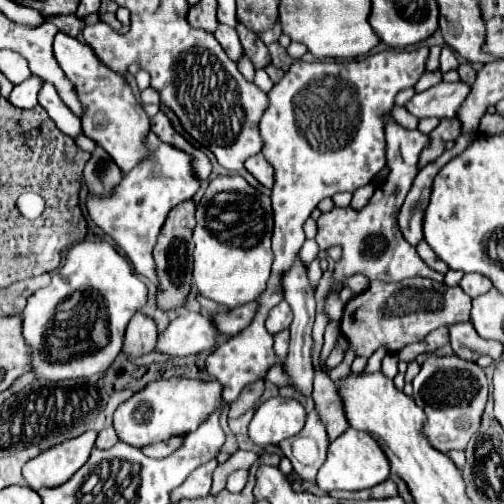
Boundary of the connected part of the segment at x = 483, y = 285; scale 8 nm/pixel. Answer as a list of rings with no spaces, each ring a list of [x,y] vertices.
[[[468,273],[462,277],[460,281],[460,287],[464,289],[464,293],[468,293],[472,299],[478,297],[478,295],[484,295],[492,289],[492,283],[488,281],[488,277],[482,277],[478,273]]]

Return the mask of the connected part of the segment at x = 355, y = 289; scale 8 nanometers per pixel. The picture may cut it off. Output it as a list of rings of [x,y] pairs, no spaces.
[[[354,275],[354,277],[350,277],[346,283],[344,283],[344,287],[348,287],[352,293],[362,293],[364,289],[368,289],[368,279],[366,277],[362,277],[362,275]]]

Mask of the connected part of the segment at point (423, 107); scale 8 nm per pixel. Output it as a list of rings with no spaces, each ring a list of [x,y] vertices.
[[[442,81],[422,93],[416,93],[404,107],[418,119],[456,117],[456,111],[468,93],[470,93],[470,87],[462,81],[458,81],[458,83]]]

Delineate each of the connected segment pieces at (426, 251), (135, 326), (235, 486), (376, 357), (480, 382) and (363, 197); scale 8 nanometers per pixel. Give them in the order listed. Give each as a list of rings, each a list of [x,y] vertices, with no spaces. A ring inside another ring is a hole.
[[[420,241],[418,247],[416,247],[416,251],[418,251],[420,259],[422,259],[428,267],[432,267],[434,271],[438,271],[438,273],[446,273],[446,271],[448,271],[448,267],[444,265],[444,261],[440,261],[440,259],[432,253],[432,249],[426,245],[426,241]]]
[[[136,313],[136,317],[132,317],[132,321],[128,323],[128,329],[124,335],[124,351],[134,357],[146,355],[152,351],[156,337],[158,337],[158,331],[156,331],[154,319],[150,319],[148,315]]]
[[[240,469],[232,473],[227,479],[226,489],[234,493],[242,491],[246,484],[248,474],[248,470],[245,469]]]
[[[384,347],[377,349],[368,359],[367,365],[363,371],[365,374],[371,374],[381,370],[382,359],[386,356],[387,351]]]
[[[430,355],[422,363],[420,373],[414,377],[412,383],[414,401],[418,407],[424,407],[424,413],[428,417],[424,425],[424,435],[428,437],[432,447],[442,453],[466,449],[468,441],[480,427],[480,417],[488,401],[488,381],[484,371],[474,361],[466,361],[456,355]]]
[[[368,183],[368,185],[360,187],[360,189],[354,193],[354,197],[352,197],[352,207],[364,207],[364,205],[370,201],[370,197],[374,195],[374,189],[376,189],[374,183]]]

